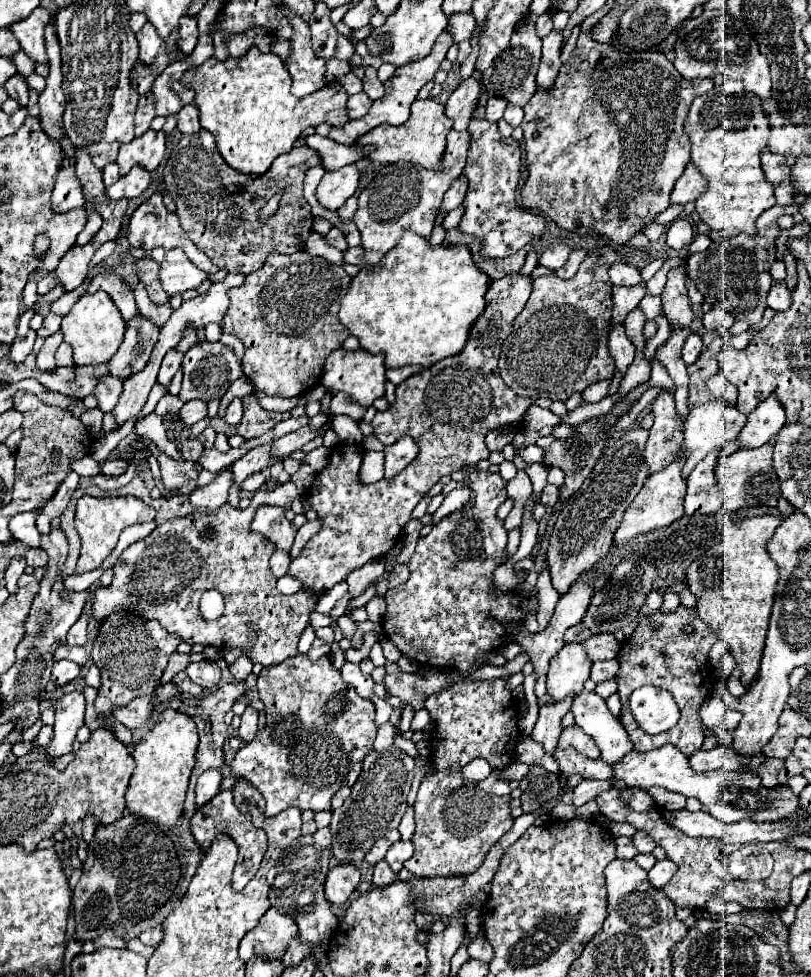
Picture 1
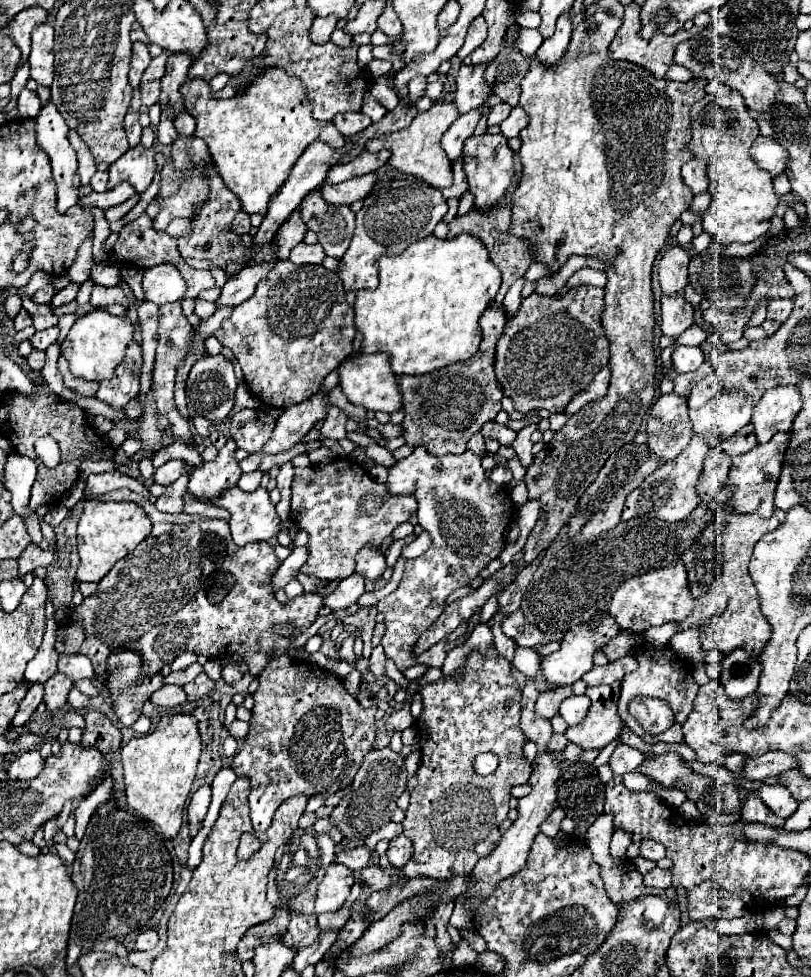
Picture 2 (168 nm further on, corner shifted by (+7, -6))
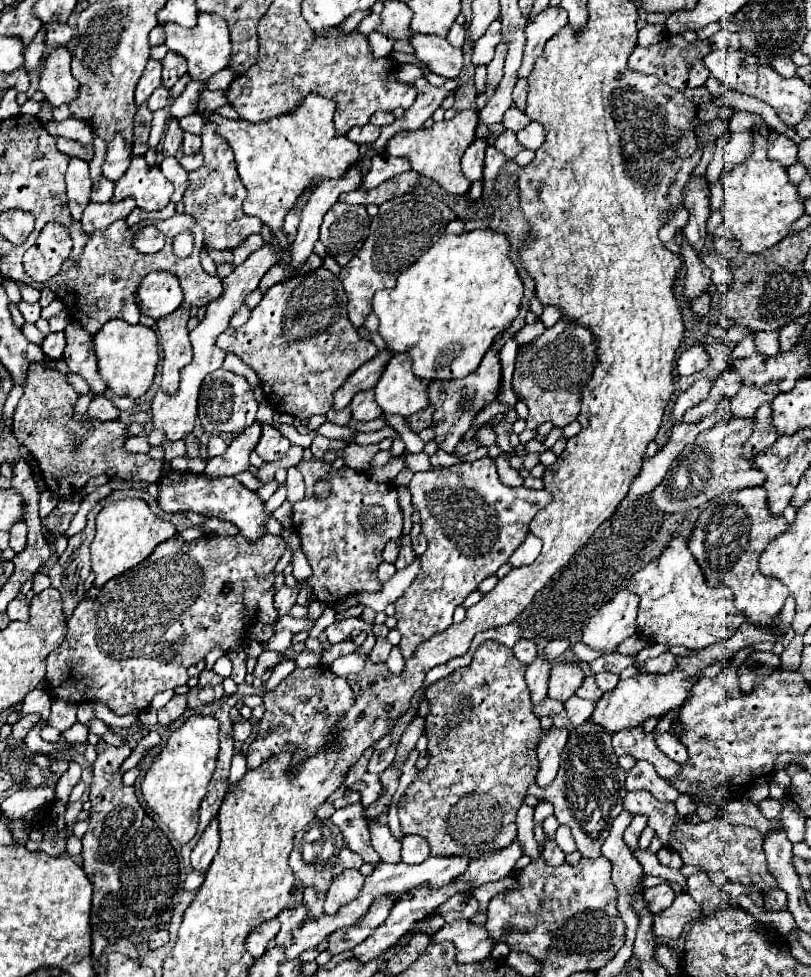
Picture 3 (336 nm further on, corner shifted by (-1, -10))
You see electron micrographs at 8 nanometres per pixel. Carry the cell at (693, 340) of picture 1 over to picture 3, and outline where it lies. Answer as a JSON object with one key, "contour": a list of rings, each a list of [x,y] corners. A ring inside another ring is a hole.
{"contour":[[[702,345],[690,347],[678,359],[678,365],[676,365],[678,375],[692,375],[698,371],[704,371],[708,367],[708,361],[710,361],[710,357]]]}

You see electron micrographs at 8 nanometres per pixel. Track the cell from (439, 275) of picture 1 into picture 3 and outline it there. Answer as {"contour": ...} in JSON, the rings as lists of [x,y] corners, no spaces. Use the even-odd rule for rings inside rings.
{"contour":[[[474,229],[474,231],[468,231],[468,233],[460,233],[460,235],[442,235],[440,241],[436,241],[424,255],[420,255],[420,259],[416,259],[416,263],[412,263],[406,271],[402,271],[398,275],[398,283],[394,289],[386,289],[386,291],[378,291],[374,295],[374,301],[372,301],[372,311],[376,313],[376,317],[380,319],[380,327],[378,327],[378,333],[382,335],[382,339],[386,341],[388,349],[394,351],[394,353],[408,353],[410,359],[412,359],[412,373],[420,379],[452,379],[452,377],[466,377],[470,375],[472,371],[478,369],[484,353],[490,349],[494,337],[504,331],[510,321],[518,315],[518,307],[520,307],[520,299],[522,299],[522,291],[524,291],[524,285],[516,273],[516,267],[514,263],[508,259],[508,239],[504,237],[504,233],[494,233],[494,231],[484,231],[484,229]]]}

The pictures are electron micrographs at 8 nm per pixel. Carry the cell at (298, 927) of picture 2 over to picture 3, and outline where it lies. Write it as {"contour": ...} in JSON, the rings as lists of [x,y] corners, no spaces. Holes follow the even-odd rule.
{"contour":[[[304,889],[304,907],[312,919],[318,919],[324,913],[322,905],[324,905],[324,893],[316,893],[314,889],[312,891]]]}

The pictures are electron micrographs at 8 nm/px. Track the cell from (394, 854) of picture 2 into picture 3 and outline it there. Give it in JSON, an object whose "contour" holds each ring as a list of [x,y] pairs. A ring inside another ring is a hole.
{"contour":[[[406,835],[402,839],[402,861],[422,863],[426,857],[430,857],[430,847],[426,839],[422,839],[420,835]]]}

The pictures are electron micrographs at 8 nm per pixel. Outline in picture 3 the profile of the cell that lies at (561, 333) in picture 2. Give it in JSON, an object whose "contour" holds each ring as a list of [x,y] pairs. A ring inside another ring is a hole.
{"contour":[[[564,317],[534,341],[520,345],[512,391],[530,409],[526,429],[536,429],[544,421],[552,421],[556,427],[576,421],[582,403],[582,389],[586,387],[586,381],[590,381],[596,363],[596,339],[592,331]]]}

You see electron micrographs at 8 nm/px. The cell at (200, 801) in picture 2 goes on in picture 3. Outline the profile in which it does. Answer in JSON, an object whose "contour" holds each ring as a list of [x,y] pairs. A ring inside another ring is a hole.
{"contour":[[[216,817],[208,823],[208,827],[204,829],[200,841],[196,843],[194,851],[192,851],[192,867],[206,871],[208,865],[212,863],[216,851],[218,851],[218,843],[220,843],[220,835],[218,835],[218,821]]]}

